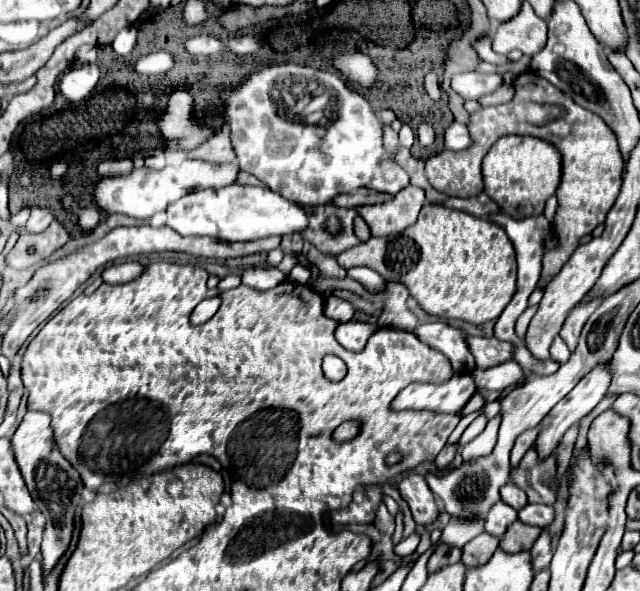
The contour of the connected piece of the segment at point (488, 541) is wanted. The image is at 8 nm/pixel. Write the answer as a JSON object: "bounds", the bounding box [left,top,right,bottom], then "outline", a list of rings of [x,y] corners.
{"bounds":[462,532,500,568],"outline":[[[486,532],[478,534],[476,538],[462,546],[462,564],[468,568],[482,566],[486,560],[490,560],[490,554],[494,554],[494,550],[498,548],[498,540],[500,538],[494,538]]]}

